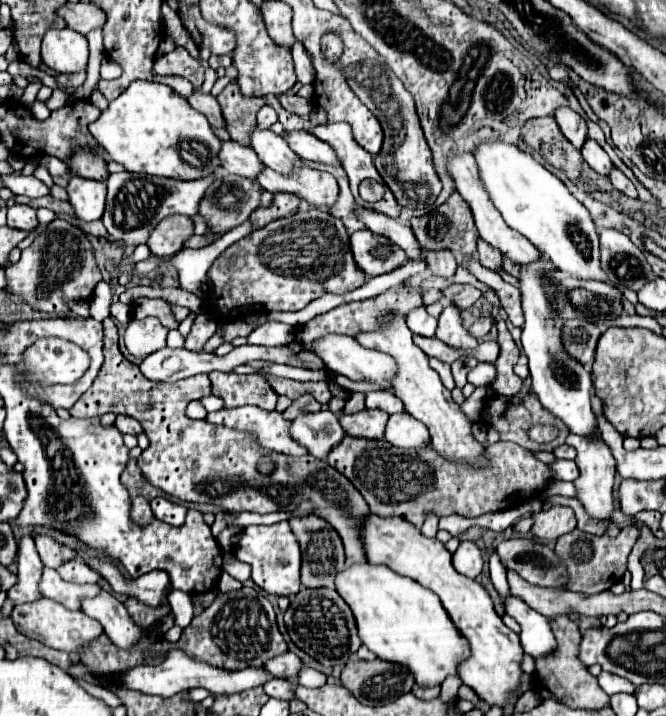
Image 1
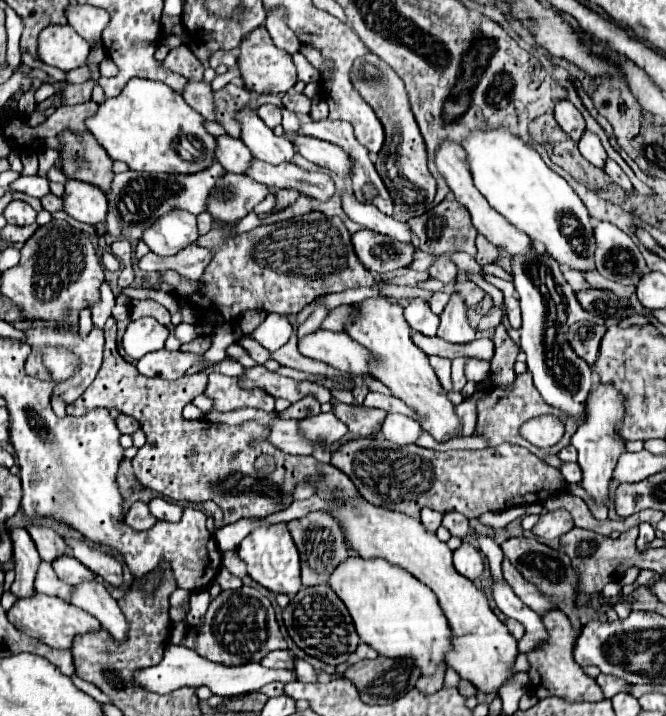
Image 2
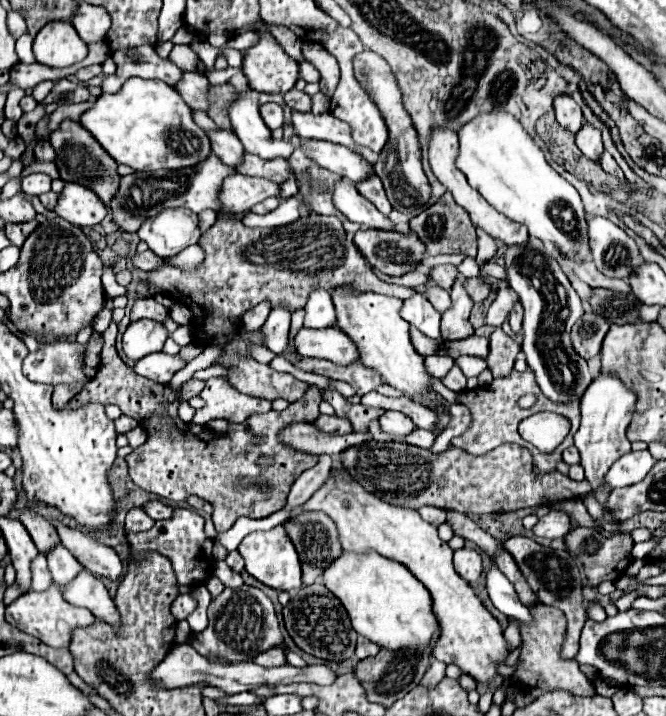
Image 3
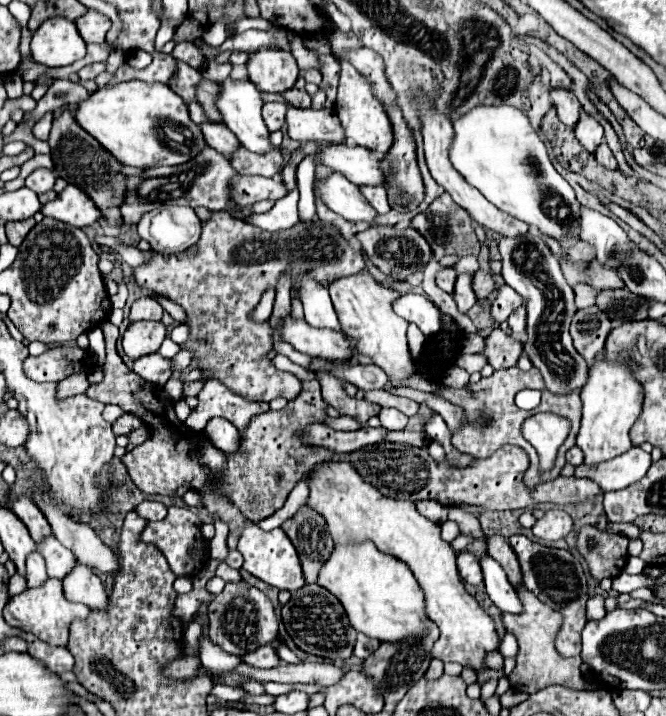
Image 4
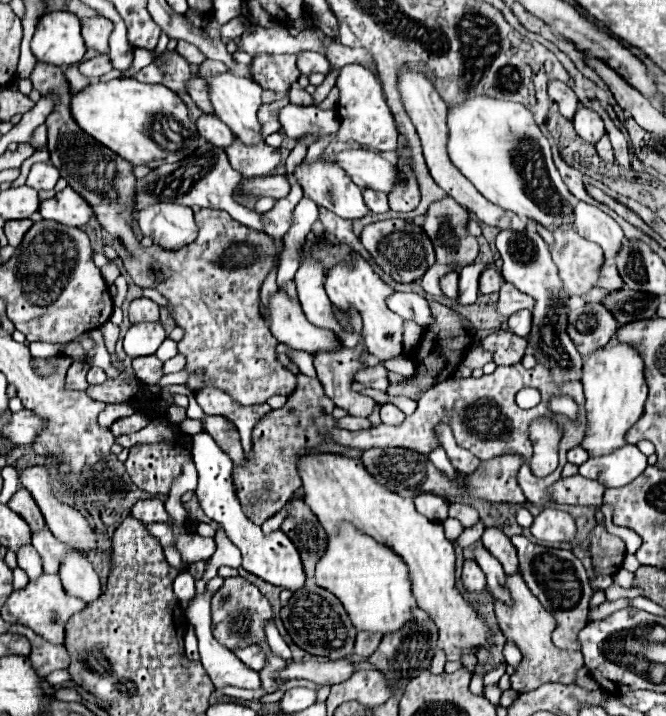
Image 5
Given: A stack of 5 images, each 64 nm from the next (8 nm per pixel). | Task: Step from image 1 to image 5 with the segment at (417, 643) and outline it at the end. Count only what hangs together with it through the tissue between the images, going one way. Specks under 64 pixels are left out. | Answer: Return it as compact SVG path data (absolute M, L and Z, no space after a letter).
M340 524L336 534L328 534L326 550L316 564L314 580L334 592L346 608L352 624L368 632L398 632L412 618L416 598L412 594L408 568L392 548L384 548L372 536L358 532L352 524Z

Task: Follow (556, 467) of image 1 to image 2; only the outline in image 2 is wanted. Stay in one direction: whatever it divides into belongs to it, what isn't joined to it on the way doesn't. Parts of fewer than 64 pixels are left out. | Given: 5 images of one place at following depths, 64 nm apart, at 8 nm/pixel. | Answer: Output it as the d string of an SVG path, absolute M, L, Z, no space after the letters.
M564 462L564 466L560 468L560 472L562 472L562 476L564 476L568 482L572 482L572 484L578 484L578 482L582 480L582 470L580 470L580 466L574 464L574 462Z

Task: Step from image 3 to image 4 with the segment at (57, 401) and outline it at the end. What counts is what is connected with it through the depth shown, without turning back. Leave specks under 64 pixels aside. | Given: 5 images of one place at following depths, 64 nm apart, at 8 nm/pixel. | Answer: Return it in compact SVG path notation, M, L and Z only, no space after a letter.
M74 372L58 384L58 398L68 398L68 396L74 396L74 394L82 394L88 386L90 386L90 382L86 380L86 374L84 372Z

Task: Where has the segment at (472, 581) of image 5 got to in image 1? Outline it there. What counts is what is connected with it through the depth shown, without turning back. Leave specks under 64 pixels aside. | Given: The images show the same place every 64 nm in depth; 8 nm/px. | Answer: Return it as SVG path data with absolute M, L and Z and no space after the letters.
M460 542L458 550L454 552L454 568L464 576L476 578L482 572L482 552L474 542Z

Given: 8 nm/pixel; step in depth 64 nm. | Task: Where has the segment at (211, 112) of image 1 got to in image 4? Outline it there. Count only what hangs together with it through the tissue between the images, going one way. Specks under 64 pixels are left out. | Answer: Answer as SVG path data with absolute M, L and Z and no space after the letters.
M176 62L176 74L168 80L168 86L178 94L182 96L186 102L194 100L194 88L196 84L202 80L200 72L190 68L188 64L182 64L182 62Z

